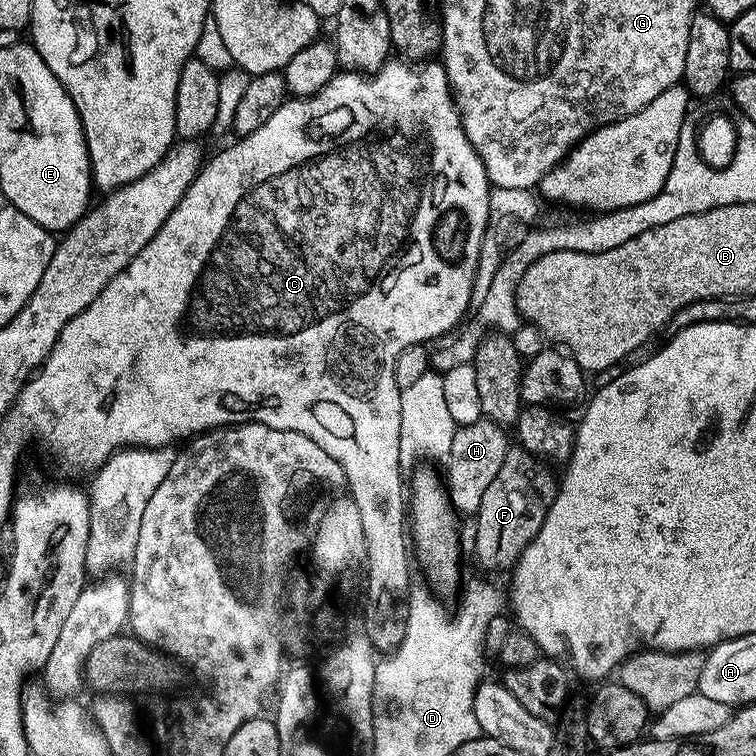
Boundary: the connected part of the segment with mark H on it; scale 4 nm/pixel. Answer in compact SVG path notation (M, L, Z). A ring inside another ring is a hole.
M481 418L473 424L457 427L454 442L450 442L450 454L443 461L443 479L446 481L446 500L457 513L475 514L480 509L482 494L486 494L490 482L502 470L502 462L510 447L505 429L492 420ZM448 479L448 480L447 480ZM456 508L457 509L456 509Z

